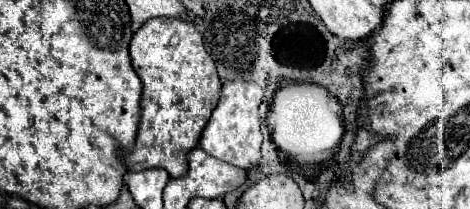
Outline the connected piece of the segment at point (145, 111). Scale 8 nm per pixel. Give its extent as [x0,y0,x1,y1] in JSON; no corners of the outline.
[119,18,221,178]

